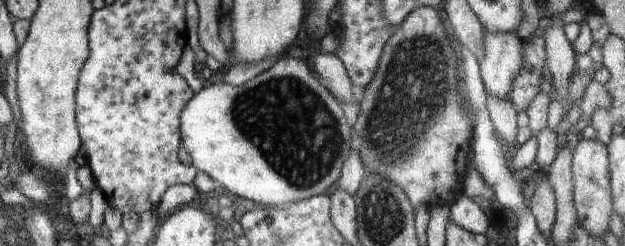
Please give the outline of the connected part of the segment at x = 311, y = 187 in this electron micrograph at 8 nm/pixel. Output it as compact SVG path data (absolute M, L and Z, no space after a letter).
M287 55L276 60L268 70L264 70L242 85L231 86L226 82L221 82L202 88L200 92L194 94L194 97L186 104L181 113L182 150L186 160L192 163L196 169L208 173L223 191L228 194L239 195L244 199L252 199L256 204L262 206L291 206L293 203L302 202L312 196L326 196L332 193L338 187L341 169L353 149L354 133L353 128L350 129L350 125L346 123L346 117L344 117L344 111L342 111L340 103L322 84L318 83L317 77L316 79L312 77L312 73L310 63L306 67L306 63L300 58Z

